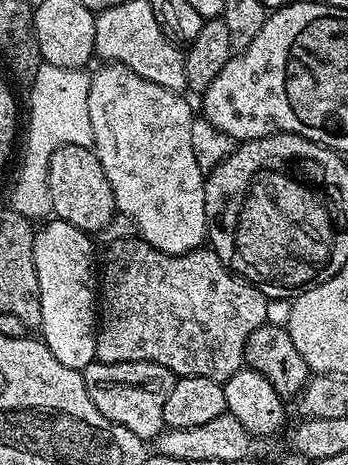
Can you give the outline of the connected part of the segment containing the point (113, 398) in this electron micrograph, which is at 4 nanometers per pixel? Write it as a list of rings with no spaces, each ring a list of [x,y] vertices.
[[[95,360],[81,370],[86,380],[88,395],[96,403],[96,411],[114,425],[128,427],[132,435],[150,443],[158,432],[166,429],[164,403],[168,403],[168,391],[172,391],[175,375],[168,367],[156,363],[104,363]]]

